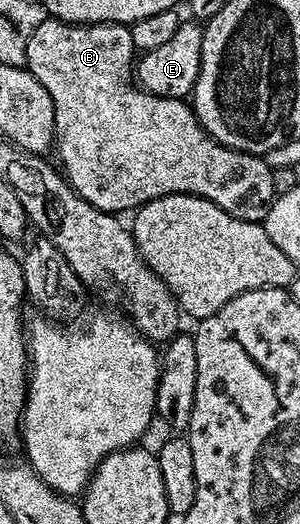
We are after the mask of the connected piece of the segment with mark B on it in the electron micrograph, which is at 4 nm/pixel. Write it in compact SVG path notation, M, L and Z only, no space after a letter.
M46 17L31 33L31 41L27 41L27 57L25 58L25 67L47 89L47 93L53 102L53 112L55 113L55 129L53 137L55 140L55 151L57 147L56 162L63 168L63 178L74 193L83 201L95 205L95 209L108 211L110 213L122 213L121 211L132 212L134 209L149 203L152 199L158 199L164 195L199 195L202 199L210 199L219 209L231 213L231 217L251 221L252 223L261 223L267 217L269 204L275 198L273 191L274 168L270 167L260 155L249 155L246 151L236 151L230 147L223 146L222 143L214 141L200 121L197 120L197 114L193 112L192 106L185 99L164 99L158 95L153 95L150 91L141 90L135 82L135 48L133 38L129 32L129 27L123 23L64 23L61 19Z

